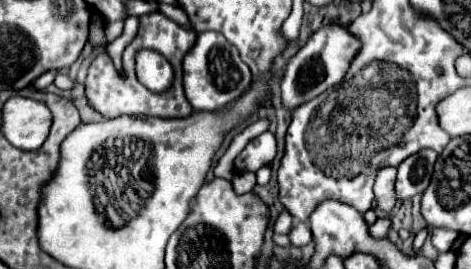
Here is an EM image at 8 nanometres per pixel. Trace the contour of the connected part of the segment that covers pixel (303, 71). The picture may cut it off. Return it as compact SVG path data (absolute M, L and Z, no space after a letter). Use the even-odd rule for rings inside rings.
M332 23L312 33L310 39L304 43L304 47L300 47L286 65L286 73L282 79L284 81L284 95L282 95L284 107L296 109L298 105L326 91L328 87L340 83L340 79L350 69L350 63L354 61L358 51L360 51L360 39L348 31L348 25Z

